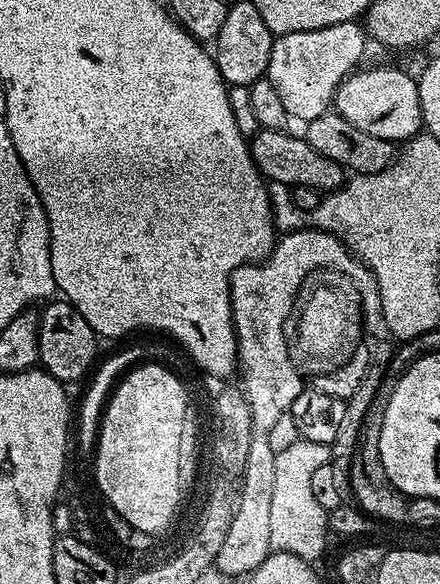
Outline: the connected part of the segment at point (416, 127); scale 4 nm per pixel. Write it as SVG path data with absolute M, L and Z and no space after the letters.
M380 65L377 69L357 68L348 74L346 80L336 88L334 109L354 123L358 131L374 135L374 139L386 139L393 143L407 143L421 132L424 116L418 95L418 81L404 69L392 65Z

